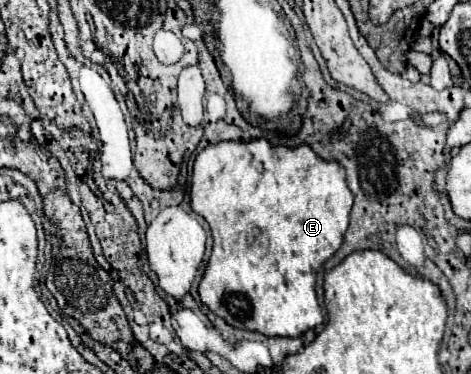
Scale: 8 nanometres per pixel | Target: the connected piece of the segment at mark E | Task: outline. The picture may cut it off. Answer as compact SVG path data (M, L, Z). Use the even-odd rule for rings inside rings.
M253 139L249 143L243 141L223 141L217 145L207 145L193 163L193 179L191 179L191 207L197 215L203 215L205 221L211 225L211 235L213 235L213 251L205 269L205 275L199 283L199 299L203 305L207 305L217 317L225 319L231 327L237 329L249 329L257 331L267 337L301 337L305 331L315 329L317 325L324 322L324 312L317 303L315 297L315 281L317 281L317 271L319 267L341 247L343 243L343 233L347 231L349 225L349 213L353 207L353 195L345 183L345 169L335 163L335 161L323 161L319 159L311 147L301 145L297 149L287 149L287 147L271 147L265 139ZM253 227L261 229L261 235L255 241L255 247L247 247L245 243L245 233Z

